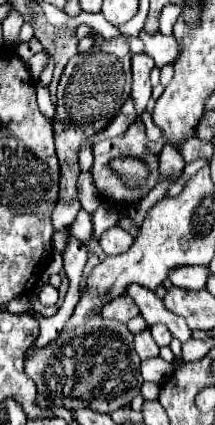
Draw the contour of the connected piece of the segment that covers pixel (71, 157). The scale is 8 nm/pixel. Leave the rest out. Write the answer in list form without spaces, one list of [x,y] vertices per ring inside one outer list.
[[[117,36],[111,40],[103,40],[91,52],[77,54],[69,60],[63,70],[57,88],[57,110],[75,110],[73,122],[53,122],[55,132],[55,148],[61,164],[61,190],[57,198],[57,206],[53,210],[53,226],[55,230],[67,228],[73,224],[81,204],[77,200],[77,178],[79,178],[79,146],[85,140],[91,140],[99,134],[109,118],[117,114],[117,108],[131,94],[131,50],[125,36]]]

